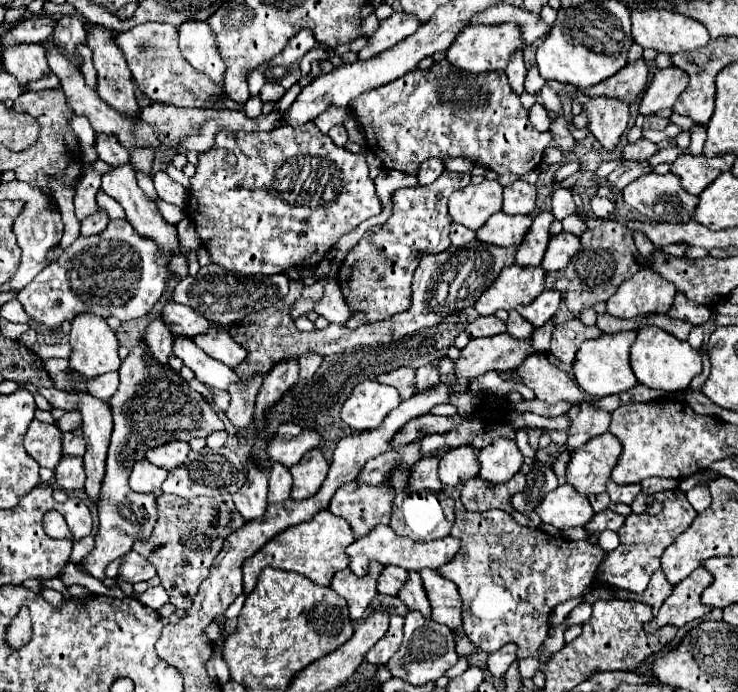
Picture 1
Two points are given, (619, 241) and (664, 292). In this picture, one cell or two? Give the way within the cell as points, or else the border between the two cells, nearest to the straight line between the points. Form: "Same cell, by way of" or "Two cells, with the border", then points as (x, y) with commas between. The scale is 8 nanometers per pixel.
Two cells, with the border (606, 302), (611, 295), (614, 295), (619, 285), (627, 281), (627, 279), (631, 279), (637, 271), (642, 269), (644, 264)

